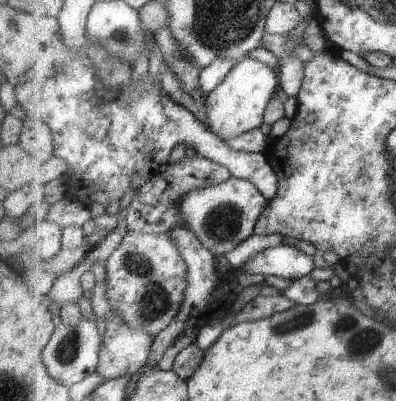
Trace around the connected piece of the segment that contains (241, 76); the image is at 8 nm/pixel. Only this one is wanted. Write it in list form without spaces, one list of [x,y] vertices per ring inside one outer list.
[[[245,57],[224,79],[224,82],[214,91],[204,95],[210,129],[222,139],[230,139],[233,143],[237,136],[260,127],[265,121],[265,112],[270,101],[280,90],[278,70],[270,65]]]

